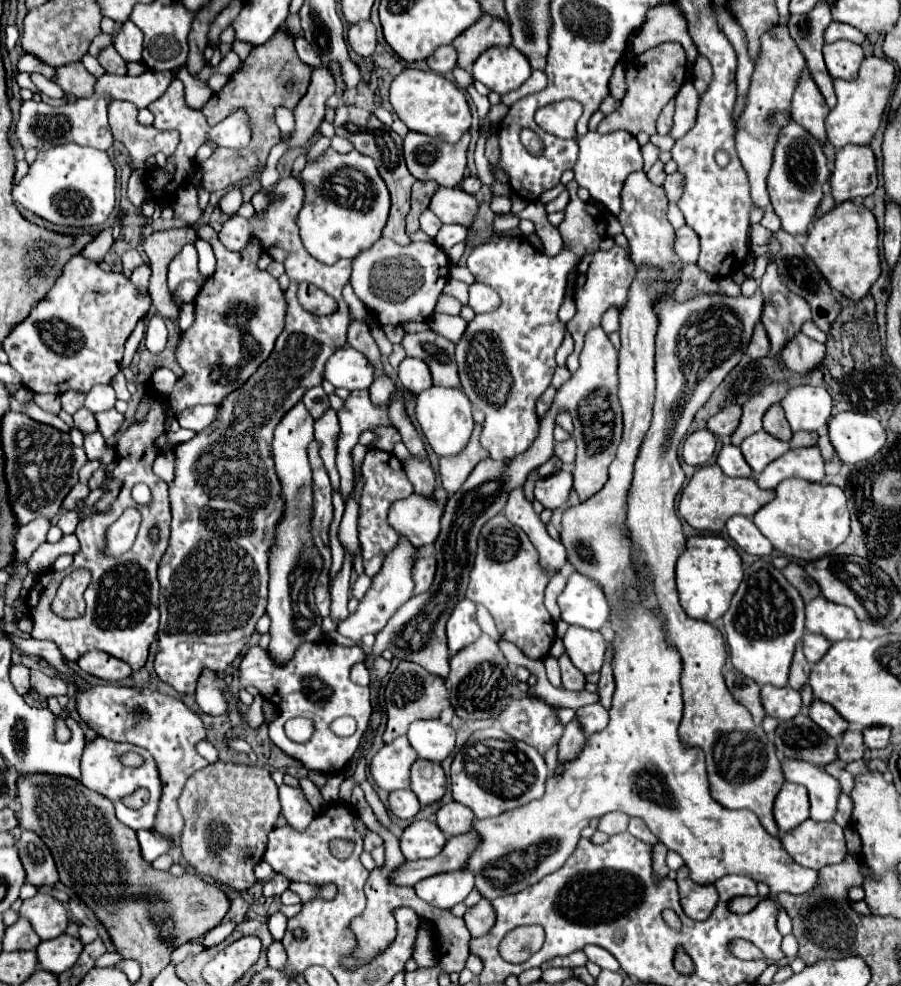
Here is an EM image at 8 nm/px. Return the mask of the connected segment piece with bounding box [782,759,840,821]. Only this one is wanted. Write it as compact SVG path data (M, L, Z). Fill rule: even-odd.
M800 759L784 761L782 773L786 781L800 783L808 789L812 801L810 817L814 821L832 821L840 795L840 783L832 775L828 775L820 765L812 765Z

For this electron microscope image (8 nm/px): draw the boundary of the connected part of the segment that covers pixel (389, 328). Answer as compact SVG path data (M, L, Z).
M383 325L382 329L392 344L400 344L402 342L405 331L401 326Z

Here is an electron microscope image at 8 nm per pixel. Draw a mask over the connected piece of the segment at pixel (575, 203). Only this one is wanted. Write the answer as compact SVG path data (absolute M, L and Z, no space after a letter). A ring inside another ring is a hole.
M570 181L566 189L570 193L570 203L566 207L564 221L558 225L564 245L578 255L594 253L606 235L606 219L592 203L578 197L576 181Z

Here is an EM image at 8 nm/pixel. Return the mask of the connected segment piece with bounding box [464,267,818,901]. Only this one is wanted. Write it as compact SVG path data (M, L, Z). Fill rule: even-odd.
M644 267L636 271L636 279L630 287L628 303L620 311L622 347L620 347L620 365L618 365L618 375L620 375L618 397L624 413L622 443L618 447L616 459L610 465L610 479L606 481L606 485L588 501L562 511L560 541L566 547L568 563L572 563L574 569L584 577L596 581L610 601L609 621L614 629L614 639L610 641L610 645L612 645L612 671L616 681L616 691L614 691L612 709L610 709L610 723L604 731L588 739L578 759L564 765L564 771L560 777L548 777L544 797L530 801L520 809L512 809L496 817L474 821L472 827L474 827L474 833L478 833L480 843L470 853L464 869L474 873L476 889L488 901L502 895L518 893L534 885L548 873L558 871L576 849L580 831L588 825L588 821L592 817L602 817L608 811L622 811L626 815L644 819L648 829L670 851L676 851L684 859L684 865L690 869L692 881L700 885L716 883L724 875L744 875L754 879L756 883L758 881L766 883L770 889L768 895L774 897L782 891L796 893L796 895L806 893L814 889L818 881L816 871L800 867L796 861L792 861L792 857L788 857L786 849L782 847L782 841L778 837L768 835L752 811L730 811L710 797L704 753L700 753L700 749L686 749L678 739L678 723L682 719L680 653L676 653L676 649L668 645L664 637L664 627L660 625L660 617L656 617L656 613L648 609L648 605L652 605L652 577L646 567L638 567L634 563L630 535L626 527L626 505L628 505L628 489L634 473L634 461L638 457L644 433L648 431L648 425L652 419L652 401L654 401L654 387L656 387L654 337L658 329L654 301L664 289L666 285L658 279L658 273L652 267ZM632 589L636 593L638 591L644 591L644 593L632 599L630 597Z

